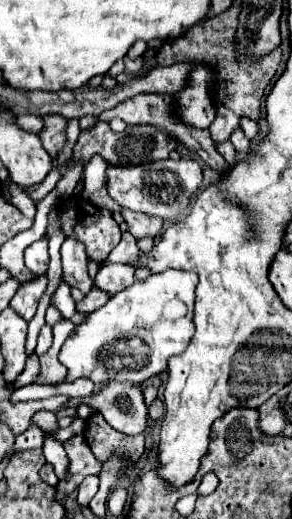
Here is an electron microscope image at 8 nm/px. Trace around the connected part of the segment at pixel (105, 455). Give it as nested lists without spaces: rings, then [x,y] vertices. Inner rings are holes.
[[[91,414],[87,418],[83,438],[87,440],[95,458],[101,462],[109,460],[111,454],[117,454],[135,465],[145,450],[143,434],[129,436],[115,432],[99,414]]]

